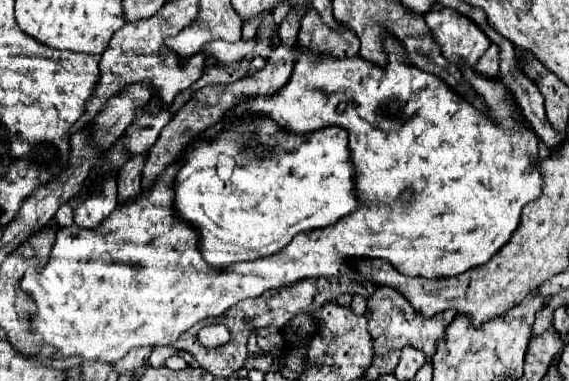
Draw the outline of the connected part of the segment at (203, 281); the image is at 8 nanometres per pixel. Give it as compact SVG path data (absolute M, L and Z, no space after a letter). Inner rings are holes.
M383 31L383 51L387 51L387 65L379 67L367 59L363 59L361 55L355 55L351 59L331 59L331 55L323 55L323 59L311 59L311 55L299 55L293 75L287 83L287 87L283 87L277 95L273 97L259 97L259 99L249 99L245 103L239 103L231 115L243 115L243 111L247 113L267 113L269 117L273 117L281 127L287 127L293 133L311 133L317 131L321 127L327 125L341 125L349 131L349 149L351 149L351 159L355 163L355 189L359 193L361 199L361 209L357 209L355 213L339 219L339 223L331 225L331 227L323 227L317 231L309 231L309 233L301 233L297 235L287 247L283 247L281 251L277 251L275 255L267 257L267 259L257 259L251 263L237 263L237 265L229 266L211 266L203 261L203 257L199 255L197 249L197 235L191 227L187 227L187 223L183 223L181 219L177 219L171 211L171 201L173 201L173 179L175 179L175 165L171 165L167 171L163 171L163 175L159 175L159 181L155 181L155 185L143 195L135 197L133 201L129 201L127 205L119 205L117 211L113 211L97 229L87 231L81 227L61 227L57 231L57 239L55 245L49 253L47 263L41 267L31 267L27 269L27 273L21 279L21 287L33 297L37 311L31 313L29 319L29 329L33 333L39 333L43 337L43 345L47 349L55 349L55 355L47 355L47 357L55 357L55 359L69 359L69 357L81 357L85 361L99 361L99 363L107 363L113 365L117 359L123 359L131 349L135 347L155 347L155 345L171 345L179 339L181 333L185 333L187 329L191 329L195 323L207 319L207 317L217 317L223 315L229 307L233 307L235 303L239 303L241 299L247 297L259 297L269 289L279 289L279 287L287 287L299 279L309 279L309 277L321 277L321 275L339 275L339 273L349 273L347 267L347 259L383 259L389 261L399 273L403 275L421 275L421 277L449 277L449 275L459 275L471 267L483 265L487 263L495 251L499 251L499 247L503 247L503 243L507 243L507 239L511 239L515 227L519 227L519 219L521 219L521 211L523 207L533 201L535 197L541 195L543 191L543 173L541 173L541 157L539 157L539 137L537 133L527 127L521 107L517 105L517 99L513 95L513 91L503 85L499 79L487 79L487 77L479 77L479 73L469 67L463 65L463 77L466 82L470 82L472 88L479 97L485 101L489 111L477 109L473 107L473 103L469 103L465 97L461 97L457 91L453 91L443 79L439 79L437 75L431 75L427 71L415 71L415 67L407 67L407 63L403 63L403 47L399 47L399 39L391 39L389 31ZM399 103L397 109L393 109L391 105ZM405 187L411 187L415 191L415 197L409 203L403 203L399 199L401 191Z

